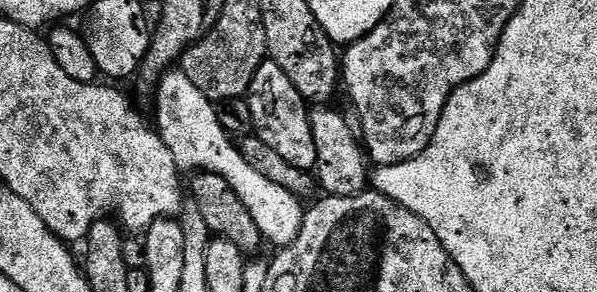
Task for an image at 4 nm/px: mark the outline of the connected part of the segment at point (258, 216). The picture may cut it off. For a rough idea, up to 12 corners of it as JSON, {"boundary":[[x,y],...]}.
{"boundary":[[183,68],[155,90],[154,126],[181,171],[217,174],[276,248],[305,203],[250,168]]}

